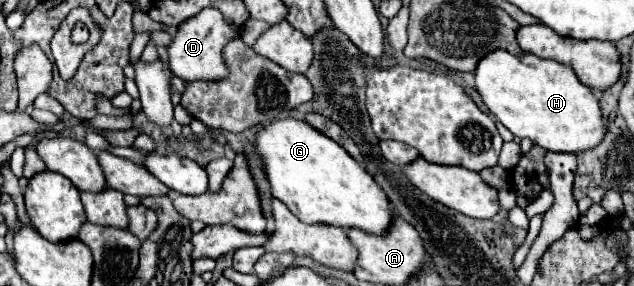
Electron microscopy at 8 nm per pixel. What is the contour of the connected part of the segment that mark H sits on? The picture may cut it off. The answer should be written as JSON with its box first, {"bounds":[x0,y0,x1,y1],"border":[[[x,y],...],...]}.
{"bounds":[476,50,604,152],"border":[[[506,50],[488,52],[476,66],[476,90],[488,110],[514,136],[530,138],[550,152],[582,152],[604,138],[604,120],[596,96],[584,86],[572,68],[536,58],[534,54],[514,56]]]}

